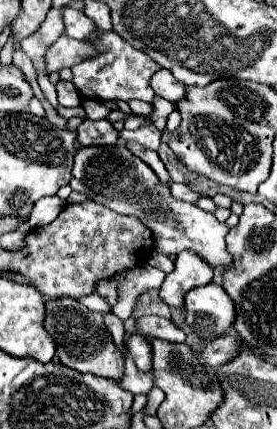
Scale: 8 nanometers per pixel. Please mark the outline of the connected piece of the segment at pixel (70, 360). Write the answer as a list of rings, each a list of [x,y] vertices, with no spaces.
[[[48,299],[46,301],[46,317],[44,317],[44,329],[54,335],[54,341],[58,341],[58,357],[60,363],[84,371],[94,373],[98,377],[106,379],[120,379],[124,371],[124,359],[116,351],[110,333],[106,331],[102,323],[102,315],[96,311],[90,311],[88,307],[80,305],[76,299]]]

